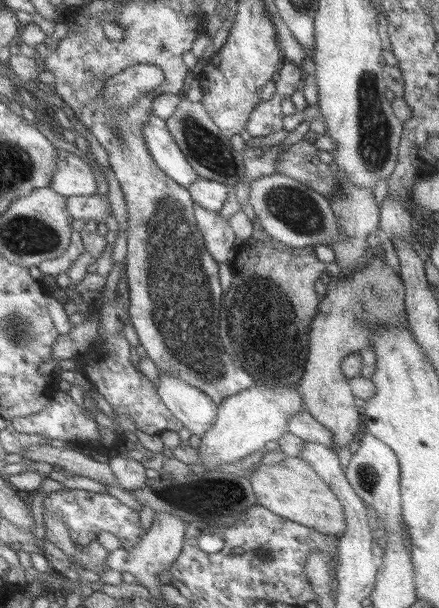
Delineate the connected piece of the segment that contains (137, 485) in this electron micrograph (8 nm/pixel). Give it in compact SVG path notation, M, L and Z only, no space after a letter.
M125 452L123 457L118 456L113 457L113 459L108 459L106 465L108 466L109 472L113 475L116 485L122 490L133 492L134 490L139 490L147 482L145 476L146 469L144 469L137 461L128 459L125 456Z

